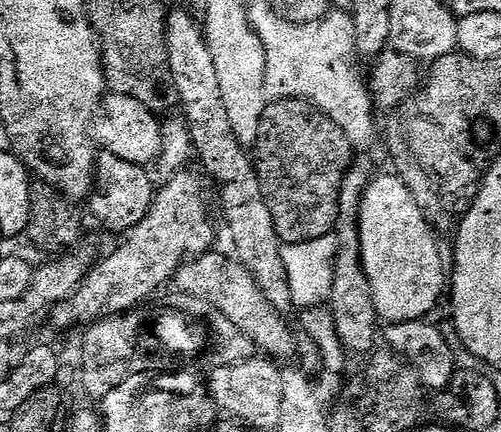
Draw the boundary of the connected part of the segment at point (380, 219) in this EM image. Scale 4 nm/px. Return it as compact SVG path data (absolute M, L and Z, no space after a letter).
M389 175L390 177L375 176L371 180L366 193L362 196L362 205L358 208L358 239L360 242L360 250L362 249L362 269L366 272L366 281L370 284L370 297L372 308L379 318L383 317L383 322L397 323L399 321L421 321L429 318L430 312L438 305L438 300L443 300L444 290L448 285L447 270L442 270L442 253L438 250L438 241L434 238L434 233L430 230L430 225L426 222L427 214L424 212L423 206L416 203L416 199L412 199L412 191L408 191L408 187L396 175Z

